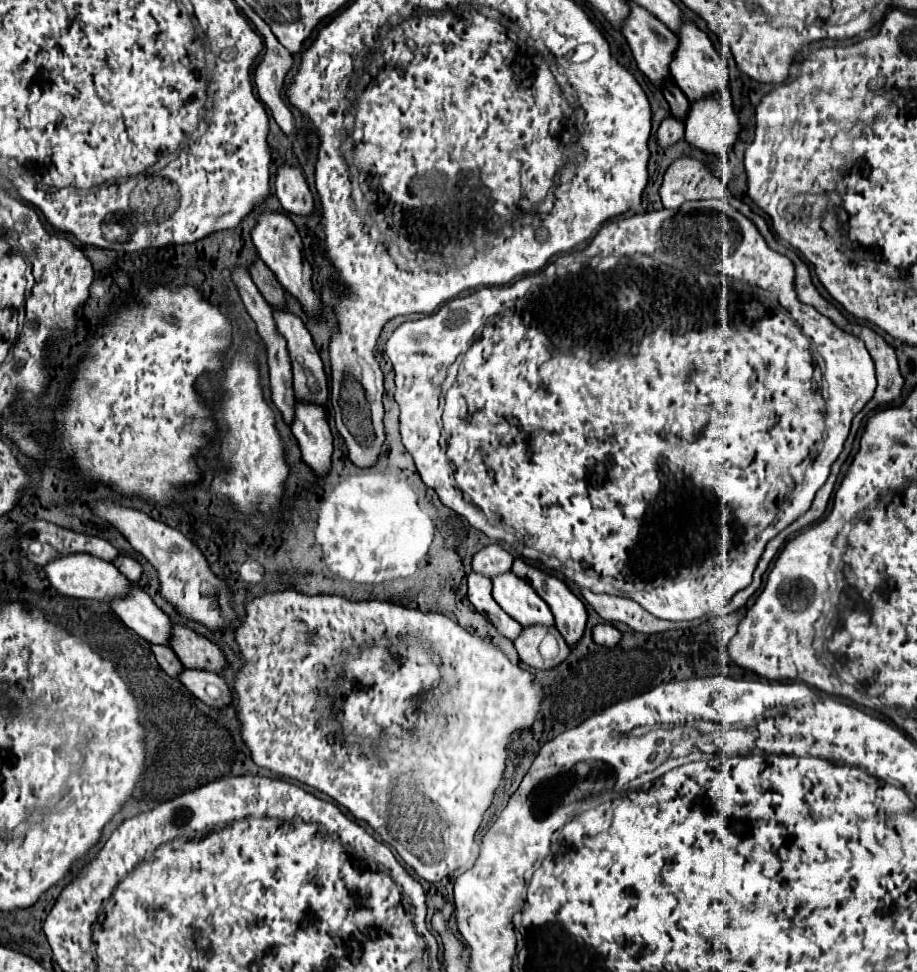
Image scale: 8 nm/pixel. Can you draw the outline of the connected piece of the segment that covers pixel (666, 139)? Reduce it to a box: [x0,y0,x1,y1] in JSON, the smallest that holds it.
[656,115,684,147]

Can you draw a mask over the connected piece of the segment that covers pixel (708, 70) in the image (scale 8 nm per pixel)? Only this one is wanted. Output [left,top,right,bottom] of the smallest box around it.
[670,19,728,99]

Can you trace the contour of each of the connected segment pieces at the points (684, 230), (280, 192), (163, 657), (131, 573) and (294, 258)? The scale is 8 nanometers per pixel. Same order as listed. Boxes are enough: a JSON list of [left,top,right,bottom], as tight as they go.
[[386,199,876,656],[276,163,314,215],[150,645,182,677],[112,555,142,583],[250,211,320,315]]

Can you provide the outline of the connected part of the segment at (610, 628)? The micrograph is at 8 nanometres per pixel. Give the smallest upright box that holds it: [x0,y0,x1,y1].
[592,623,622,647]

